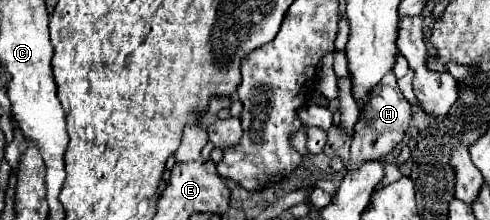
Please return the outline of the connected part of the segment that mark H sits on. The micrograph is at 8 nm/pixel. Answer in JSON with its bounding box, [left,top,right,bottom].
[346,72,410,174]

